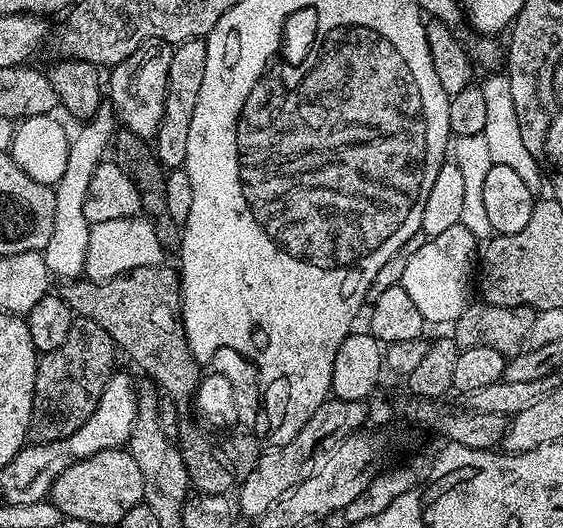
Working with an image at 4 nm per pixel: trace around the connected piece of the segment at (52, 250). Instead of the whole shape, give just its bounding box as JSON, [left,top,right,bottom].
[44,98,119,279]

